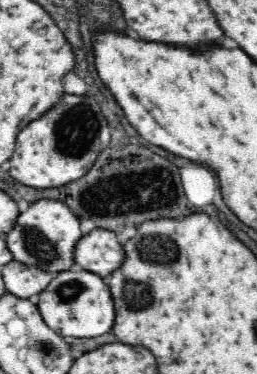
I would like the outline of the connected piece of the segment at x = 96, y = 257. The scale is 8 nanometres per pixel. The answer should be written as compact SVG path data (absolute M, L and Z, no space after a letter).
M93 229L79 242L77 267L106 278L121 268L125 262L125 248L119 244L119 236L113 230Z

